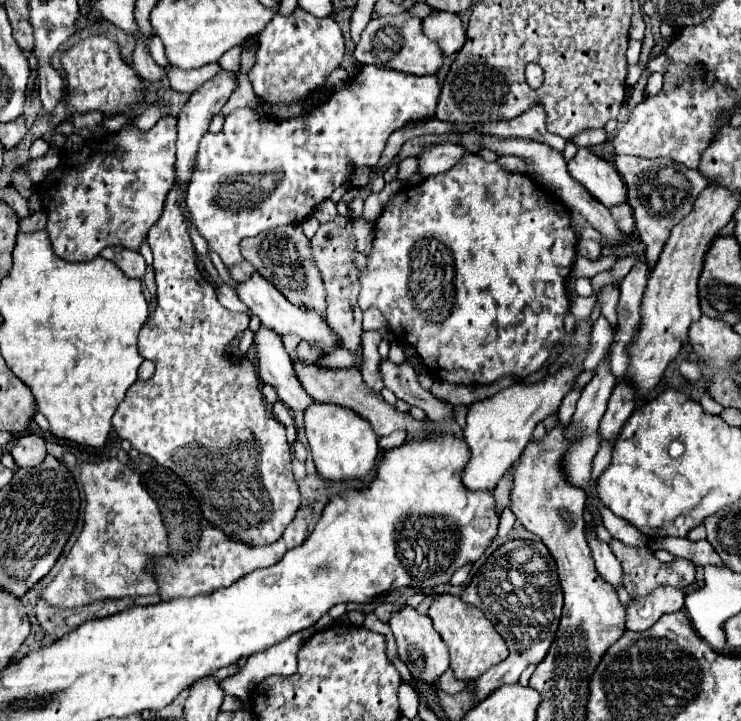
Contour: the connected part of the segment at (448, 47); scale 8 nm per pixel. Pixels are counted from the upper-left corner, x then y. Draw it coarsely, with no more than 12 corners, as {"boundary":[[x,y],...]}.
{"boundary":[[435,10],[423,18],[423,34],[443,56],[465,42],[459,16]]}

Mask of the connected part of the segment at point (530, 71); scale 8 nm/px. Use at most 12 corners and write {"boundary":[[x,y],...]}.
{"boundary":[[538,64],[526,66],[525,77],[536,90],[543,83],[543,69]]}

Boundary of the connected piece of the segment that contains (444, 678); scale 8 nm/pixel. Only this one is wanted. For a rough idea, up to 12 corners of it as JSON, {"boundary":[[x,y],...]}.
{"boundary":[[447,670],[433,684],[435,690],[455,694],[467,686],[455,680],[453,670]]}

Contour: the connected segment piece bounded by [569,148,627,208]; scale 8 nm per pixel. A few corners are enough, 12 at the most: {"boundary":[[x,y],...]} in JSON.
{"boundary":[[579,148],[569,172],[607,208],[627,202],[617,170]]}

